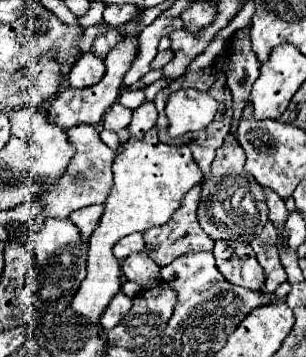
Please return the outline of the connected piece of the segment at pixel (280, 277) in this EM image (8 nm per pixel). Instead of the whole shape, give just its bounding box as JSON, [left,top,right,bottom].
[251,222,287,292]

